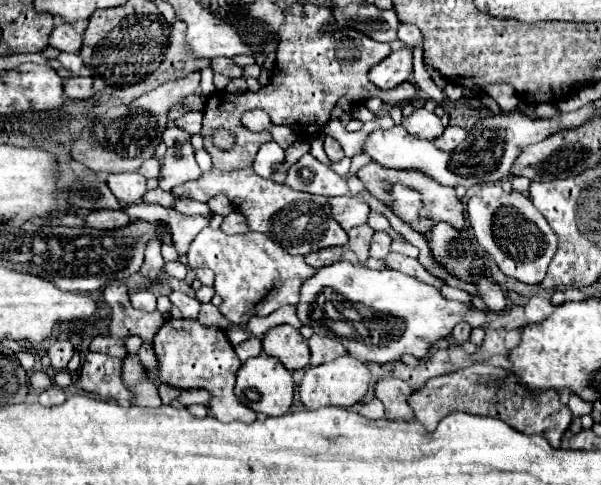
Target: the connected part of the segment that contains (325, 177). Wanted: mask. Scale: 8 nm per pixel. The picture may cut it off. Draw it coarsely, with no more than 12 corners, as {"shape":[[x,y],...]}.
{"shape":[[314,156],[288,168],[284,184],[312,194],[344,196],[346,180]]}

